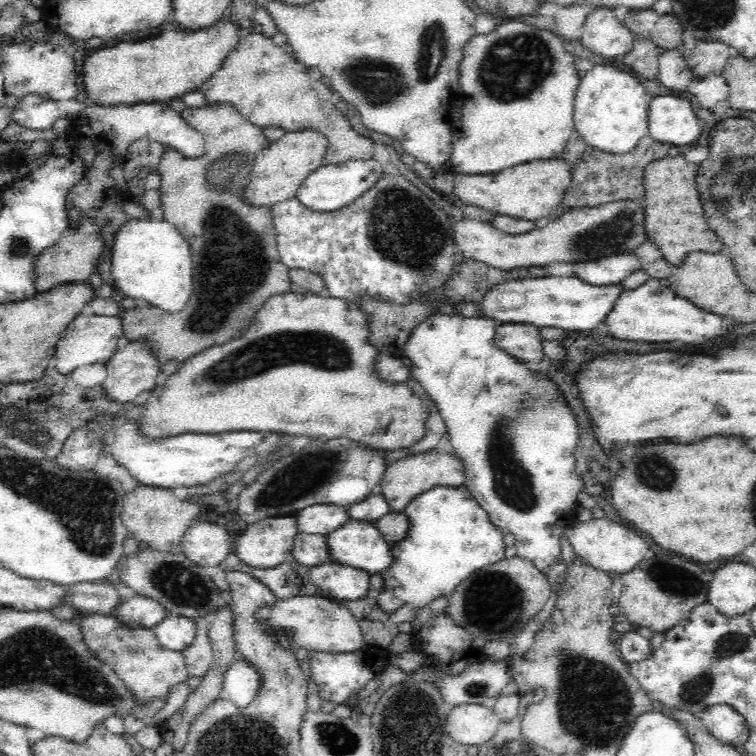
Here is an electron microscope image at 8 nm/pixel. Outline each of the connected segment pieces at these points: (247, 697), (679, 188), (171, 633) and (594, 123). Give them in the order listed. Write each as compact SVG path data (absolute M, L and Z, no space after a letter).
M248 659L235 660L225 672L223 696L239 709L247 707L260 693L261 682L262 675L256 665Z
M683 156L661 158L652 161L643 170L645 233L656 244L673 267L682 264L687 254L706 250L710 254L724 252L723 242L704 220L704 210L697 191L699 165Z
M168 616L152 629L163 647L176 652L188 648L196 637L196 623L185 617Z
M594 66L579 82L573 98L573 123L579 136L599 151L610 154L630 152L640 138L648 134L648 100L646 91L630 74L610 68Z

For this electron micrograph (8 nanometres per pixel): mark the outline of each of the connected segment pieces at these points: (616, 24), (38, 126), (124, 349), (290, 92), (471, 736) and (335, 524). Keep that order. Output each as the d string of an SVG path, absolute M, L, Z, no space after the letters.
M598 7L586 17L581 44L594 56L624 56L633 49L633 32L619 21L613 9Z
M26 96L18 99L18 103L11 109L11 118L24 128L30 130L46 130L62 113L56 101L38 96Z
M144 341L121 343L112 358L106 362L107 378L102 382L102 389L106 397L120 404L130 403L145 390L152 390L159 384L161 363L152 357L150 347Z
M250 33L240 38L222 66L198 89L208 103L230 103L245 119L262 130L282 127L286 132L311 130L323 134L328 141L324 165L372 159L372 139L360 136L350 128L343 112L332 103L334 92L320 82L318 76L308 74L286 48L276 46L262 33Z
M459 704L447 713L446 732L460 745L478 746L496 734L500 722L490 707Z
M329 503L313 504L296 512L298 532L304 534L333 533L339 526L350 520L348 509Z

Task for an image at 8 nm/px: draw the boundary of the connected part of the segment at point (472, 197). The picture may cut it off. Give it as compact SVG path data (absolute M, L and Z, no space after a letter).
M550 158L512 166L496 174L471 176L453 173L453 192L464 205L483 208L496 215L534 222L538 218L548 217L553 209L561 204L564 193L571 183L570 167L571 164L565 159Z

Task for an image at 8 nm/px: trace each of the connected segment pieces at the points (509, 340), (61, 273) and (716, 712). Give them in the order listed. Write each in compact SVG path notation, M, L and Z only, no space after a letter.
M498 324L494 341L509 356L528 362L542 360L542 338L540 327L531 324Z
M84 218L76 229L66 229L54 246L40 252L31 263L36 292L44 292L53 289L56 285L85 281L90 278L98 268L98 256L102 249L101 230L98 230L98 225L89 218Z
M709 706L698 716L710 734L726 746L741 748L749 738L746 719L732 706Z

